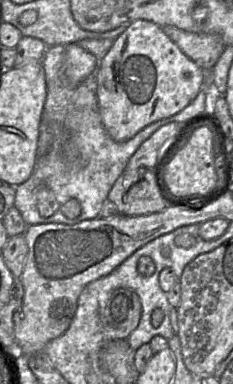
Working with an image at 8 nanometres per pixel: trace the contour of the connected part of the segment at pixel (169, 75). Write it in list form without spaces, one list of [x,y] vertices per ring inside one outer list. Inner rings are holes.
[[[136,20],[114,40],[96,71],[102,123],[116,142],[134,137],[146,126],[182,111],[198,95],[203,69],[189,59],[152,21]]]

